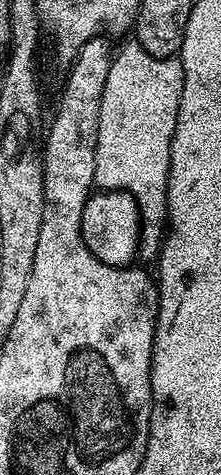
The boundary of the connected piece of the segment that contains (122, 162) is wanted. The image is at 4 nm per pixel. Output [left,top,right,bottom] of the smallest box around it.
[94,42,184,255]

